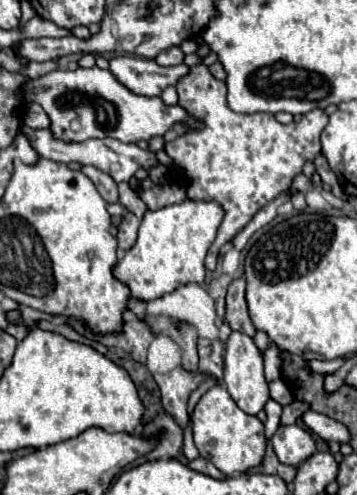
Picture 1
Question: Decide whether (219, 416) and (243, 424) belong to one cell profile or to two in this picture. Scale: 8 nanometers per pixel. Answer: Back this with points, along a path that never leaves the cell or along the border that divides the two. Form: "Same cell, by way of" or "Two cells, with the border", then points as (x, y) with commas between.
Same cell, by way of (231, 417)

